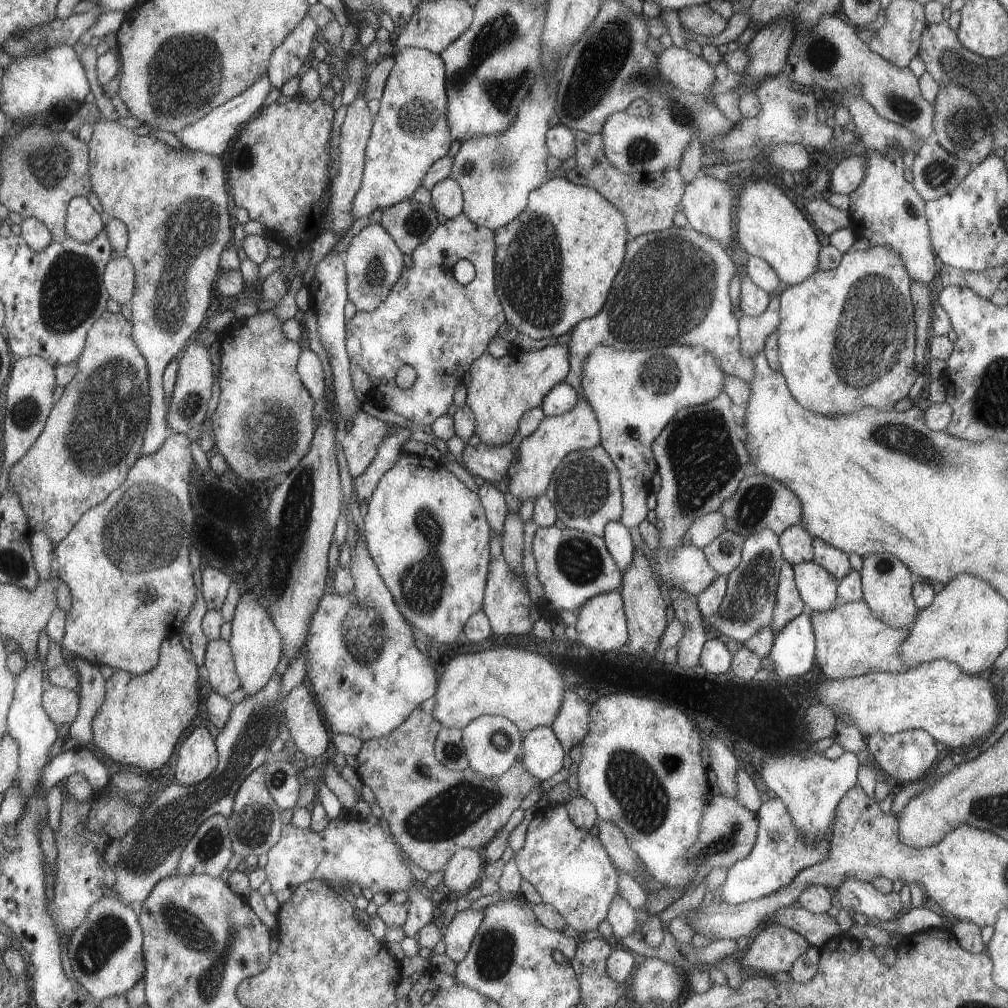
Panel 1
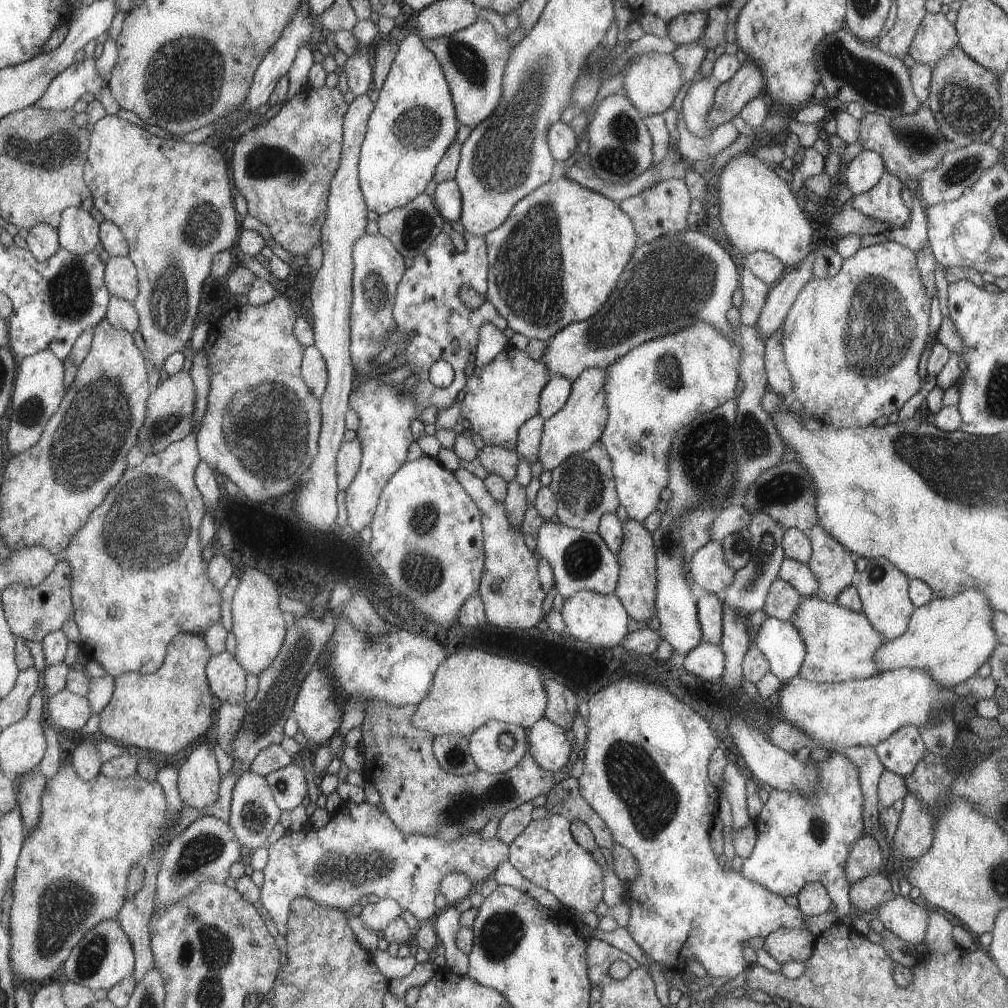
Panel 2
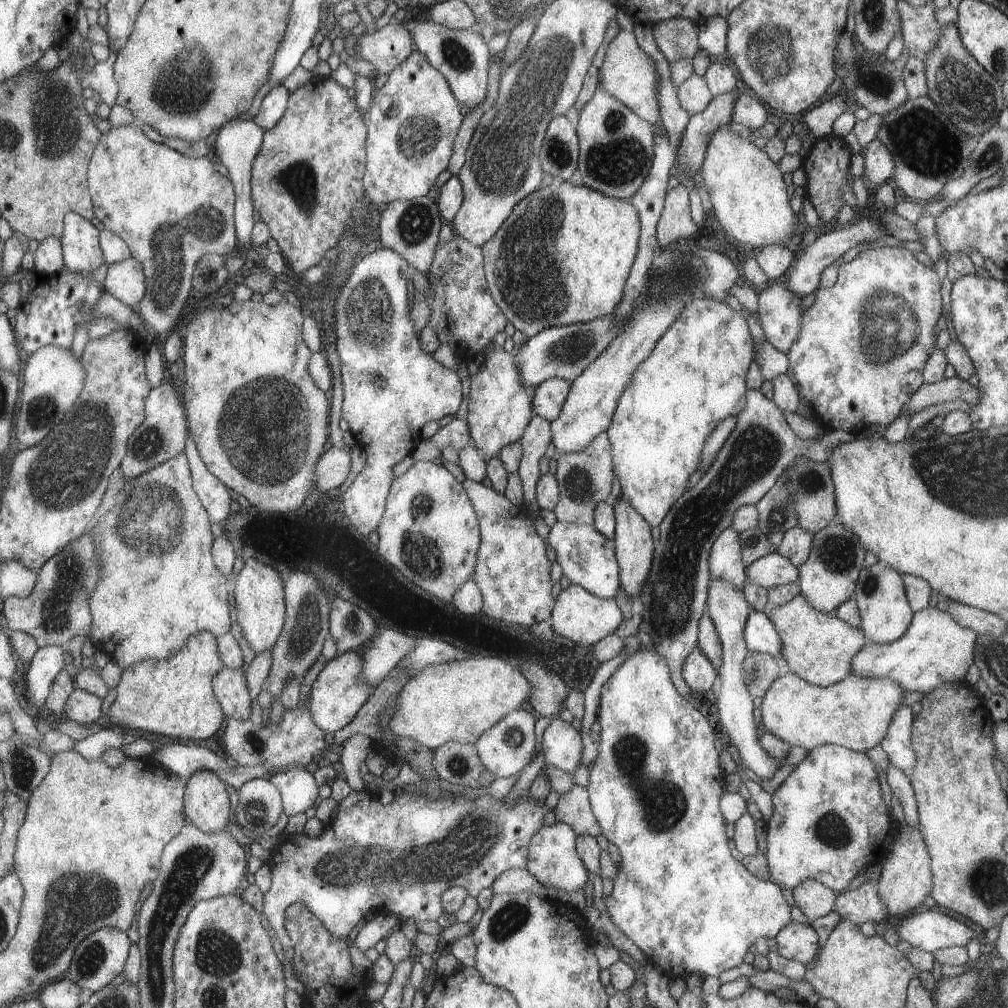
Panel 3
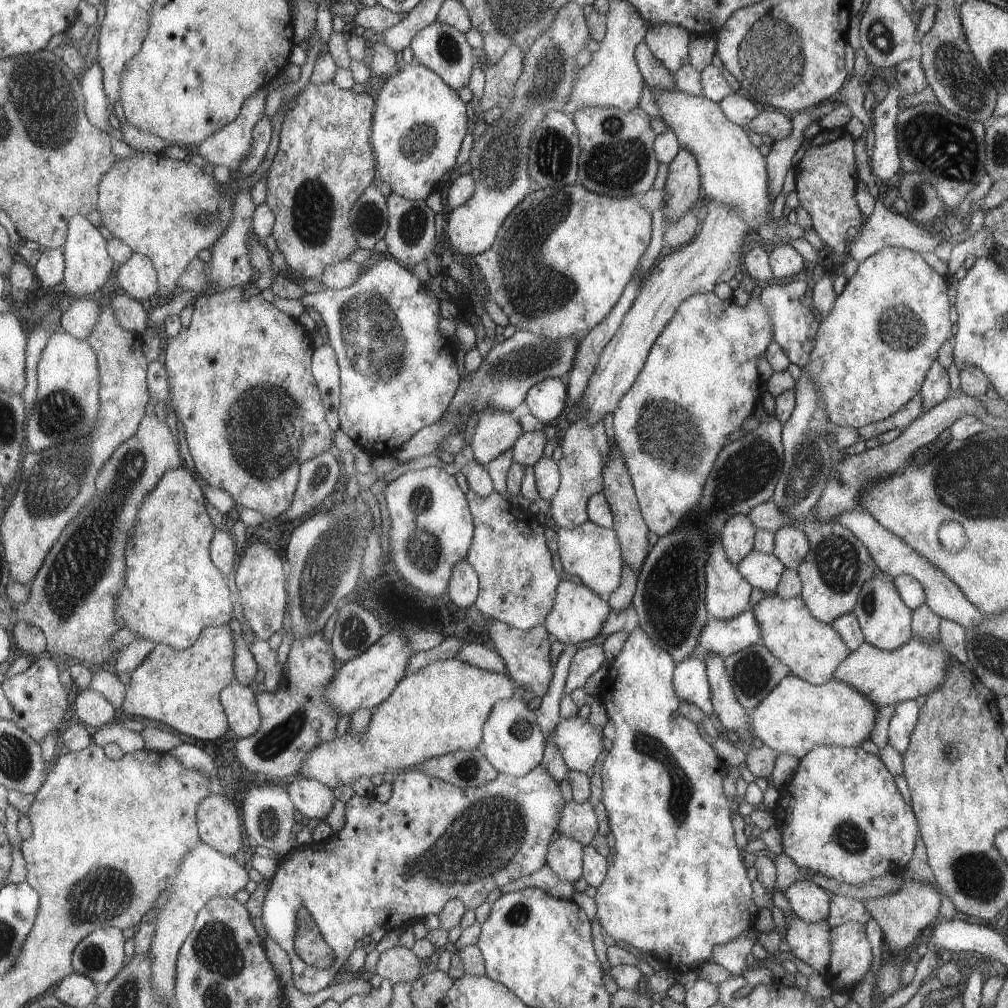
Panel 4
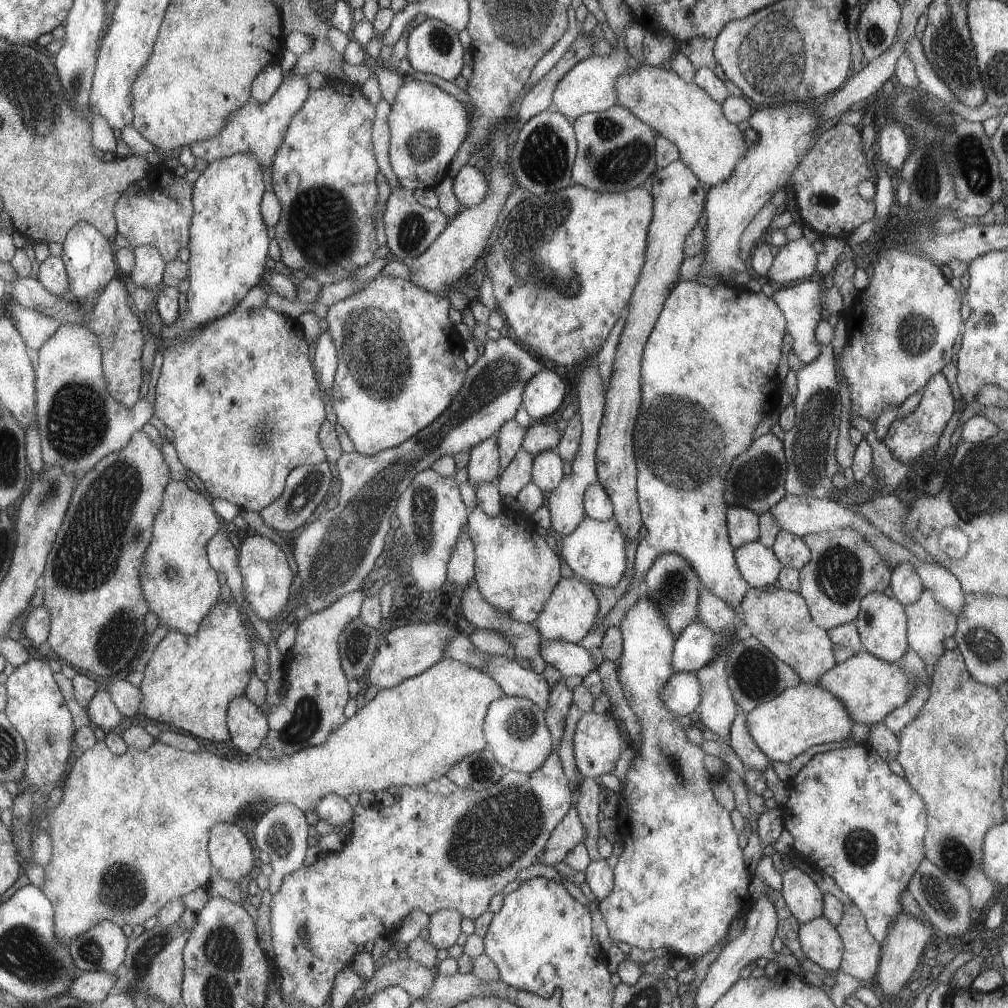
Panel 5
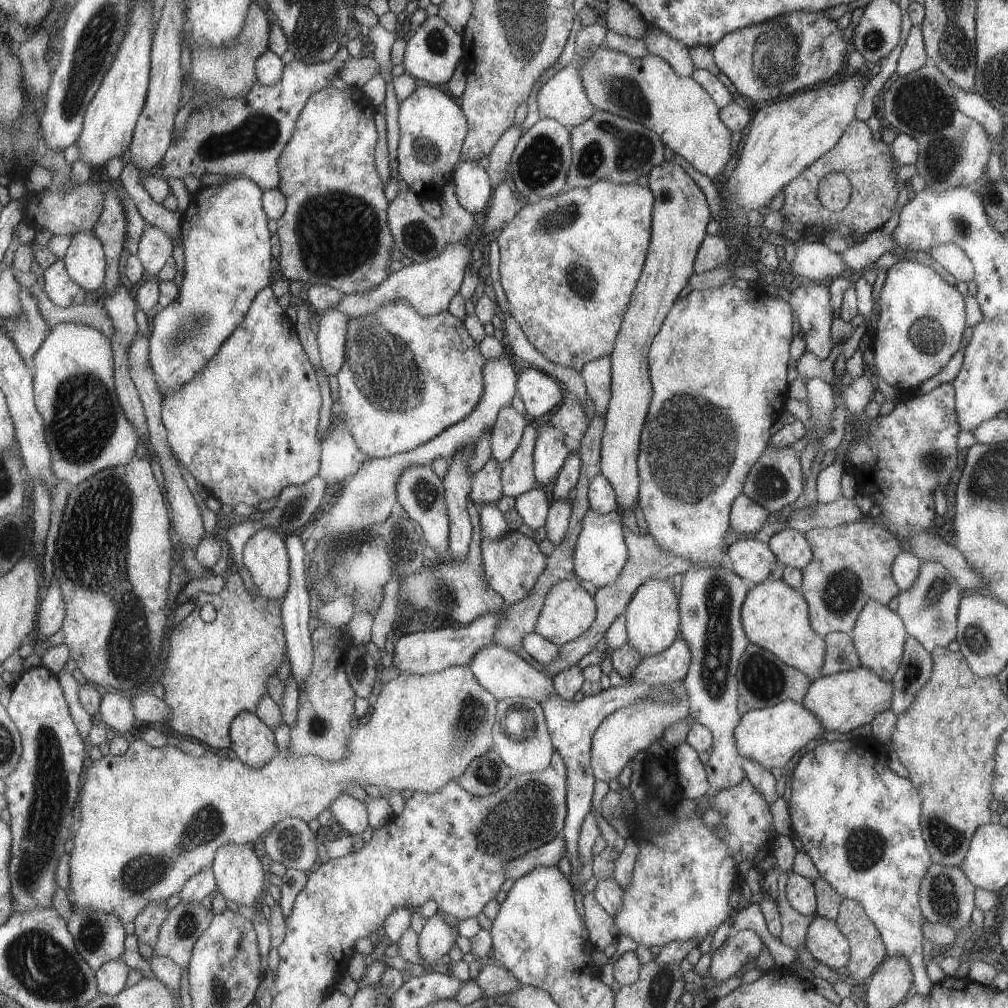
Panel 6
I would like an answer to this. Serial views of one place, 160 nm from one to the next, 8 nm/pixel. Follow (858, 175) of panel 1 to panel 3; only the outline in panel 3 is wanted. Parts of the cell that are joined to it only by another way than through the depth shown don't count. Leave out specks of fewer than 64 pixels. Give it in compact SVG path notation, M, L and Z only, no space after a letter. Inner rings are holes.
M874 137L864 146L861 153L863 154L862 174L865 174L865 184L881 185L892 176L894 160L888 148L879 139Z

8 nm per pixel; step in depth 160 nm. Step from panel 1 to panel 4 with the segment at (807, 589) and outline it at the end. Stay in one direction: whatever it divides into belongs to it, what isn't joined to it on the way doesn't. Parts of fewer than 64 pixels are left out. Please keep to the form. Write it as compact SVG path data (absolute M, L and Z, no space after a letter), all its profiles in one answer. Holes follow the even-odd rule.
M751 550L738 562L737 570L753 588L772 594L784 572L784 565L773 553Z

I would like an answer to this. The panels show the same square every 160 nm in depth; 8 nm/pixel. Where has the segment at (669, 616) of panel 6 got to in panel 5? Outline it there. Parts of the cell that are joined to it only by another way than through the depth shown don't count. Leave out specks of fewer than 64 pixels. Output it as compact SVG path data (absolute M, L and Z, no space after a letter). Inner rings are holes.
M643 595L639 597L639 600L628 608L620 619L620 628L622 634L622 653L620 654L620 667L617 670L616 676L621 684L624 698L629 693L629 707L634 712L635 716L641 722L641 743L637 748L633 748L635 751L634 757L631 760L631 766L627 770L624 781L620 782L620 789L617 792L618 806L617 806L617 839L623 846L623 851L618 857L617 864L612 870L614 879L614 886L612 892L602 901L597 902L599 913L603 917L603 921L607 926L607 932L612 943L624 943L627 948L632 946L637 947L644 951L652 951L658 948L667 949L671 957L685 957L692 956L695 959L702 956L711 950L712 947L726 934L729 929L731 920L737 916L737 912L745 912L749 910L751 906L751 896L747 894L747 886L749 883L749 872L745 868L745 862L743 862L743 854L741 854L741 848L737 845L737 834L733 834L733 826L731 826L731 820L729 820L730 812L727 812L725 808L721 808L713 794L711 794L711 788L709 788L710 780L707 780L707 772L703 768L703 750L699 748L699 745L694 745L691 742L687 742L685 733L674 721L677 717L670 710L664 707L664 703L660 699L661 687L671 676L672 672L672 658L671 658L671 646L673 646L673 638L671 638L668 624L662 612L657 608L657 604L651 600L651 598L645 598Z

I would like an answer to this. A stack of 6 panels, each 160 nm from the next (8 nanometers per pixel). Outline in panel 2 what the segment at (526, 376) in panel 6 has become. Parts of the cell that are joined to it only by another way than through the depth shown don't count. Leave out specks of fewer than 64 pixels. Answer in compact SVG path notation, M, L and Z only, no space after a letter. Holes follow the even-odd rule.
M551 375L539 393L538 415L549 418L565 404L572 381L561 375Z

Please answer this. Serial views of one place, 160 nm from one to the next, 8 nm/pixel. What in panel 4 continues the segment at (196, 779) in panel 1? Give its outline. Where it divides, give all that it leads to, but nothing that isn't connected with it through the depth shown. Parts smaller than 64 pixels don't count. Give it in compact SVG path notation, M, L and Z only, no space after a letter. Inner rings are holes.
M218 791L198 807L198 823L203 843L216 848L225 856L237 856L243 848L243 824L237 806Z

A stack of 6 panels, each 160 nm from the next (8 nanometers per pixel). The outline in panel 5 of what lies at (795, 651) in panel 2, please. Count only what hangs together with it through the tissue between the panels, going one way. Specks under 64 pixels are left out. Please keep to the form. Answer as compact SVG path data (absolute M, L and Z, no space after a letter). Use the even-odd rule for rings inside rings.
M695 620L678 635L673 645L672 672L693 673L709 662L716 648L724 642L733 644L732 637L720 635Z

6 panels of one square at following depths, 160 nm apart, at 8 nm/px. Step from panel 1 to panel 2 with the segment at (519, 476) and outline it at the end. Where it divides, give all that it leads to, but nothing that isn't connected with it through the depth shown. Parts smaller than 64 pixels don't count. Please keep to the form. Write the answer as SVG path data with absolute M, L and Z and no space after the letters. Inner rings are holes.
M589 367L581 372L572 381L565 404L555 414L544 419L540 447L536 456L536 462L541 463L543 471L552 470L572 454L587 450L601 436L607 418L605 393L602 388L606 369L607 367Z

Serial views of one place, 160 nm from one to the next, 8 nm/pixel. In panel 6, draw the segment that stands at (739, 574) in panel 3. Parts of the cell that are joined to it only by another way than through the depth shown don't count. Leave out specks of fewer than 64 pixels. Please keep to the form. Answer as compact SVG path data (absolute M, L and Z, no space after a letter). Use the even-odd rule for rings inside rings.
M741 493L732 502L728 526L735 532L748 535L760 530L767 517L767 510L745 493Z

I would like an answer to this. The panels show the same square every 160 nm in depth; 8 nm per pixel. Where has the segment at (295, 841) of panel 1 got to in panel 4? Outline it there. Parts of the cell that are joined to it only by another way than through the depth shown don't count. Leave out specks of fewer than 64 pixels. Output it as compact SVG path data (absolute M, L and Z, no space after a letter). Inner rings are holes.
M534 766L527 774L520 777L512 777L511 775L499 772L492 781L476 787L465 787L464 789L457 788L441 779L433 778L431 775L426 776L424 772L415 770L396 774L393 776L393 779L389 802L379 802L373 793L369 793L366 796L355 795L345 804L346 822L343 830L322 842L303 844L303 846L295 848L291 854L287 854L285 858L279 859L278 870L271 880L272 884L264 902L264 925L268 930L268 936L281 946L282 950L287 952L293 970L293 983L302 993L313 994L334 984L339 973L344 969L345 963L351 961L352 954L356 952L356 948L359 948L361 940L365 936L373 934L377 928L385 928L390 931L391 928L403 927L403 924L411 924L411 920L415 920L415 918L423 919L429 915L436 915L444 908L447 902L453 899L460 900L466 909L474 910L474 908L477 908L486 900L485 897L494 888L501 888L504 884L521 876L527 876L527 874L531 874L541 868L546 862L546 850L551 842L551 834L555 832L557 821L560 820L560 814L564 808L564 801L558 784L543 766ZM301 909L311 911L311 914L320 926L325 940L335 951L336 959L328 969L319 970L317 967L307 964L297 954L297 919Z

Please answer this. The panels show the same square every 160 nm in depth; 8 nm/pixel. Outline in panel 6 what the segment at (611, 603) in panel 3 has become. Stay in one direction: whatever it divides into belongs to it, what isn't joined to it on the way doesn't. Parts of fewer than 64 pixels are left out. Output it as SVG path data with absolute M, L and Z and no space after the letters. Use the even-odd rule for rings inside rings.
M573 579L557 581L545 595L539 611L534 631L556 647L567 641L573 641L577 636L591 626L595 618L595 604L593 598Z

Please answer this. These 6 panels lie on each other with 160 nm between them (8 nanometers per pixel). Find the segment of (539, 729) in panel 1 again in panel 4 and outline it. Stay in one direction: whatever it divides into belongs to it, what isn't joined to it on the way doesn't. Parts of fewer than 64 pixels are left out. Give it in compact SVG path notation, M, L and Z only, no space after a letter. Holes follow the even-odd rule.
M575 715L560 719L554 730L555 746L569 771L590 773L593 762L603 750L601 734L587 718Z

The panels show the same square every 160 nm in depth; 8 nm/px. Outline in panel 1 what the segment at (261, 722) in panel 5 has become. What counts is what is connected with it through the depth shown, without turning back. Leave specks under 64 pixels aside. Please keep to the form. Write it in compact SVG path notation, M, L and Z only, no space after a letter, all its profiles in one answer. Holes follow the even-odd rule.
M223 639L210 641L204 666L208 671L207 681L214 692L227 697L238 688L242 688L242 680L230 641Z

